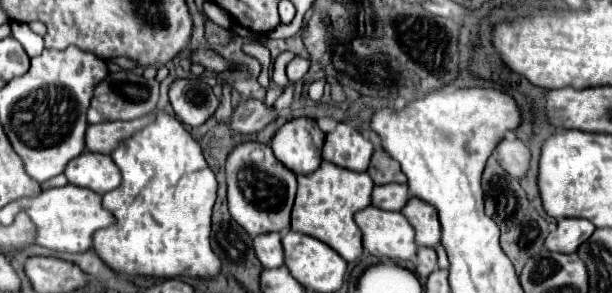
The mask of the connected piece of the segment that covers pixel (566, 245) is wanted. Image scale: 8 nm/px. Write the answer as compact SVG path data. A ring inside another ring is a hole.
M562 218L554 232L546 238L546 248L562 254L572 254L582 242L586 242L596 226L584 218Z

